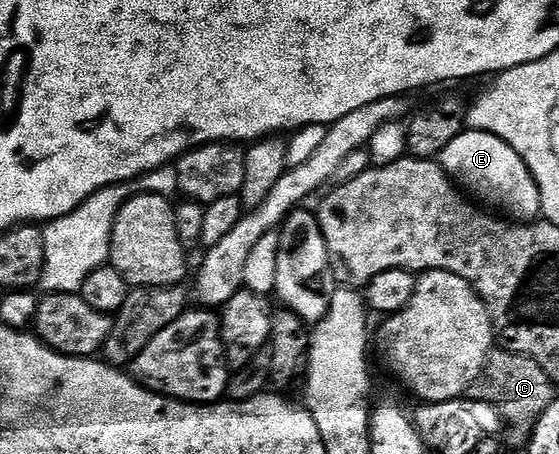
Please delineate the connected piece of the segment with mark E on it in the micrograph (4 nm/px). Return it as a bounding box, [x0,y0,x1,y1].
[439,128,541,220]

